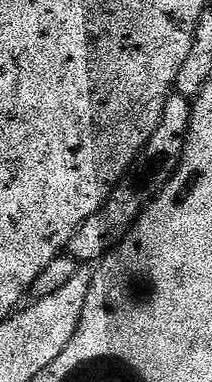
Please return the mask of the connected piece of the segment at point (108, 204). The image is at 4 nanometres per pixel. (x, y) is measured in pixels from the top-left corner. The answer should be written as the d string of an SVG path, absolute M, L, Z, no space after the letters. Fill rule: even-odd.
M171 92L164 104L160 122L156 124L156 130L142 145L136 160L126 169L126 175L106 197L105 204L92 216L88 216L88 220L84 220L80 228L74 230L70 242L64 247L65 253L80 264L97 264L125 238L126 233L134 227L134 221L141 216L147 204L165 188L166 181L172 177L175 168L180 164L182 149L186 143L186 125L190 122L191 105L191 99Z

